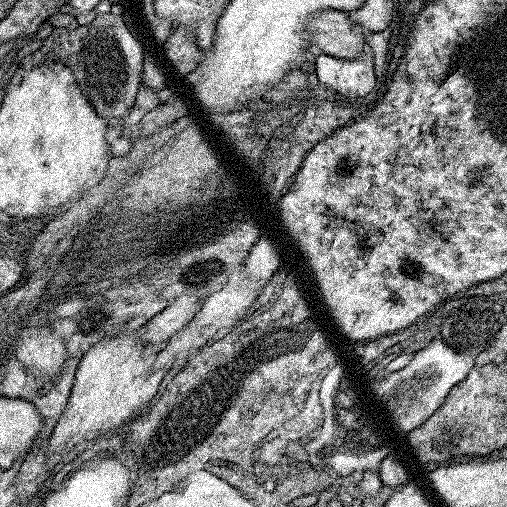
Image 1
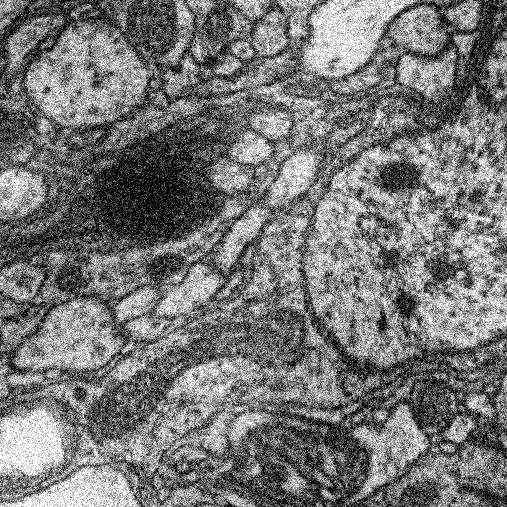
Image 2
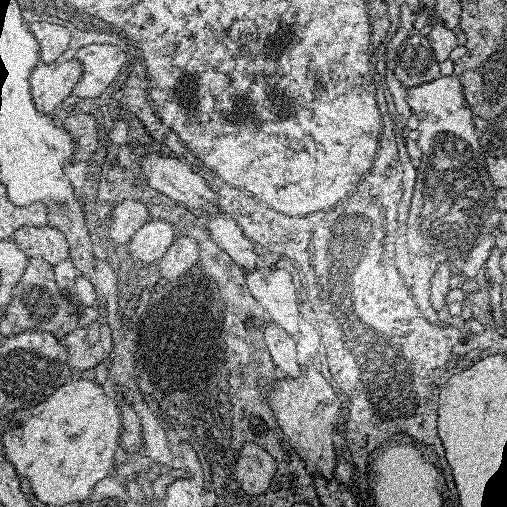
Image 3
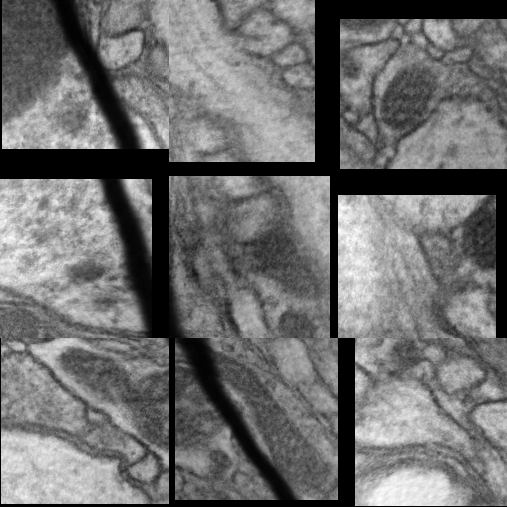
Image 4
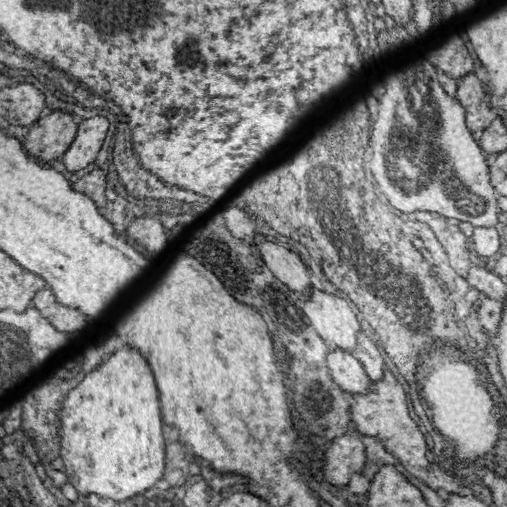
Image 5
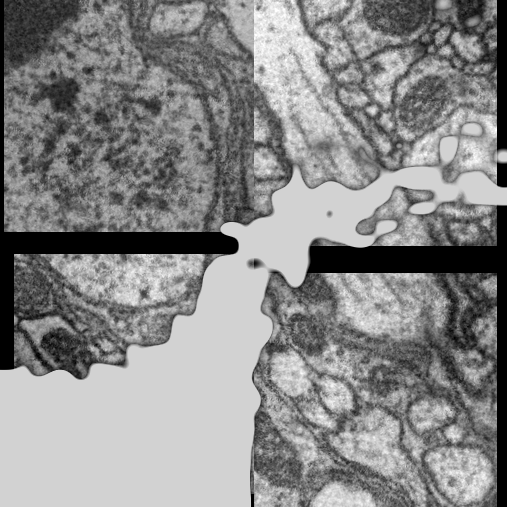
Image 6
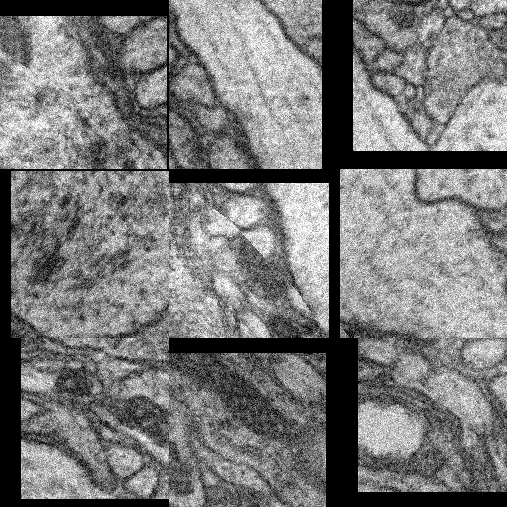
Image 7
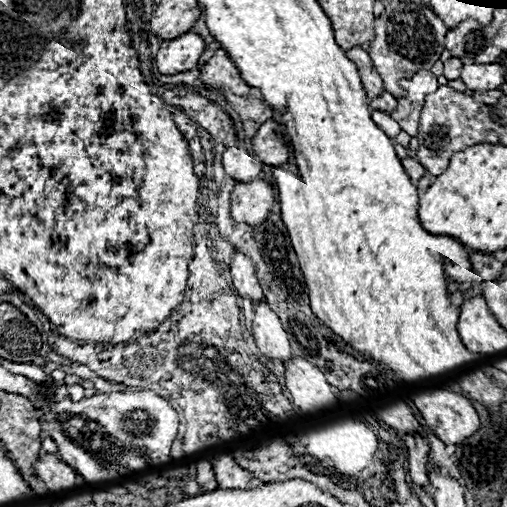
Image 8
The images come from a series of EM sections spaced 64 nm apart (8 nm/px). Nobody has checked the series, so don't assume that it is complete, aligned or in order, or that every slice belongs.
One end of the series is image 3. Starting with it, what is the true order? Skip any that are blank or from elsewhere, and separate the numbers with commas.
3, 2, 1, 4, 6, 5, 8, 7

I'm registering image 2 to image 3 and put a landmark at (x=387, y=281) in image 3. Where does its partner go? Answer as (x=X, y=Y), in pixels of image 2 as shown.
(x=215, y=396)

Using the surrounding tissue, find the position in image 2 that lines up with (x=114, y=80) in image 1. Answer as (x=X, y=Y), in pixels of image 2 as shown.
(x=163, y=43)

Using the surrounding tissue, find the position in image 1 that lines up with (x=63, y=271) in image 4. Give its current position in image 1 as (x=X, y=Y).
(x=428, y=268)

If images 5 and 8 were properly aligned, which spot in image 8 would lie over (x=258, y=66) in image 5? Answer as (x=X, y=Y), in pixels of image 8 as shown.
(x=47, y=174)

